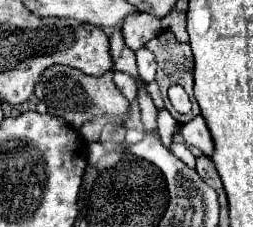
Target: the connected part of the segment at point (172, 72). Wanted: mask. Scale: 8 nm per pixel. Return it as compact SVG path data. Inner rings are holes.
M161 31L157 37L153 37L149 43L145 43L145 47L155 55L157 59L157 83L165 101L165 107L169 109L169 113L179 121L179 123L187 123L191 121L191 117L199 115L199 105L193 97L193 53L189 43L179 43L175 39L175 35L171 31ZM169 85L181 85L193 103L193 109L189 115L181 115L177 113L167 99L167 89Z

